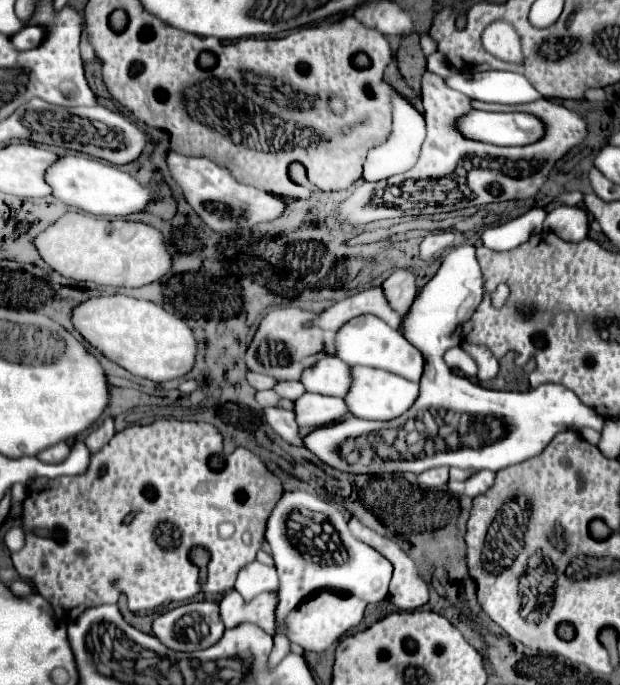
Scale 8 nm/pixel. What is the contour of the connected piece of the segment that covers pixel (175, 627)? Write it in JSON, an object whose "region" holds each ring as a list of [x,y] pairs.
{"region":[[[191,602],[159,616],[153,622],[153,632],[165,646],[171,646],[173,650],[181,652],[193,652],[193,650],[205,650],[215,642],[219,642],[219,638],[225,632],[225,626],[219,616],[219,606],[215,602]]]}

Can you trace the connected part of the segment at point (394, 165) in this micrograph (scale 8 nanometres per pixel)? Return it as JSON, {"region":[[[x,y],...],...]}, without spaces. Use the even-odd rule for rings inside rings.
{"region":[[[397,90],[391,92],[391,104],[393,104],[393,130],[383,144],[379,144],[377,148],[371,148],[367,152],[367,158],[363,164],[363,178],[367,178],[369,182],[385,180],[385,178],[391,178],[395,174],[409,170],[415,164],[415,160],[419,156],[419,148],[425,140],[425,118],[423,118],[423,114]]]}

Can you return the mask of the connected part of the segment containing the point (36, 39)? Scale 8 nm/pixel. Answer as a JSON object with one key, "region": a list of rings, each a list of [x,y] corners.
{"region":[[[23,28],[23,30],[19,30],[17,34],[11,36],[11,44],[19,52],[39,46],[41,40],[43,40],[43,30],[41,28]]]}

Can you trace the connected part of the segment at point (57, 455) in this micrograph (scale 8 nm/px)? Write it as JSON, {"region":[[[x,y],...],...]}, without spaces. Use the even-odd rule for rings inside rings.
{"region":[[[57,442],[57,444],[49,446],[49,448],[45,448],[43,452],[39,452],[37,458],[39,458],[41,462],[57,464],[57,462],[63,462],[67,454],[69,454],[69,444],[67,444],[67,442]]]}

